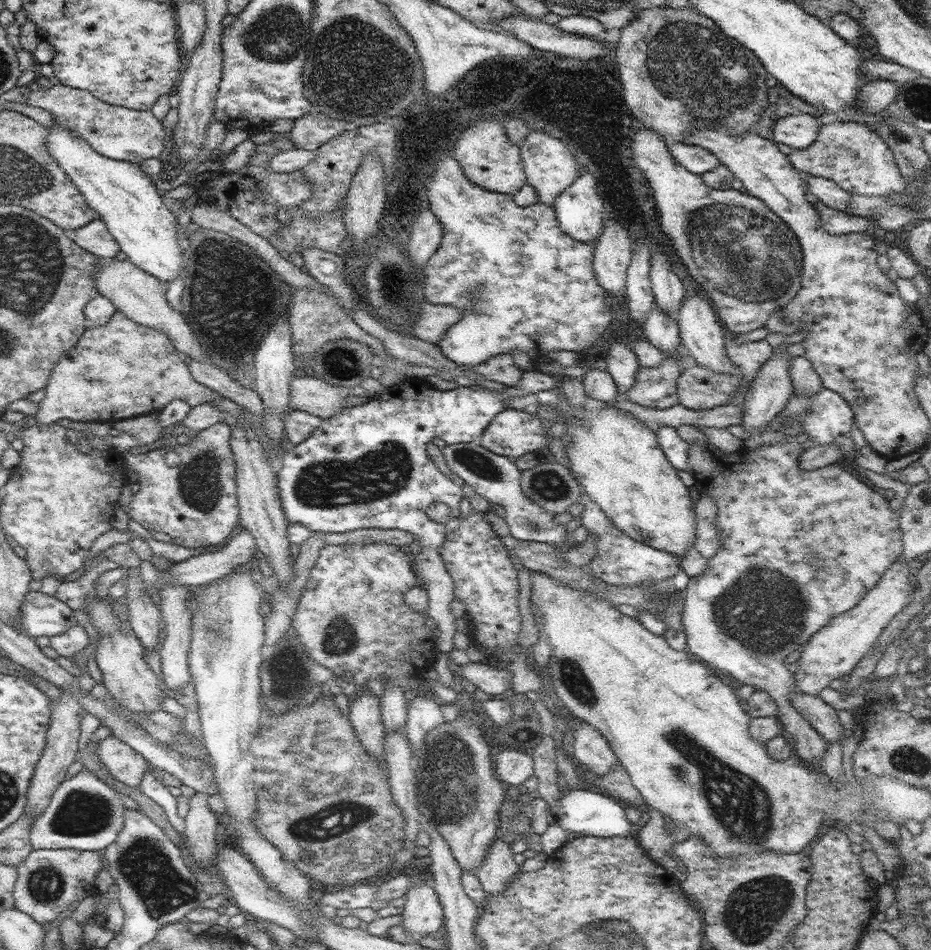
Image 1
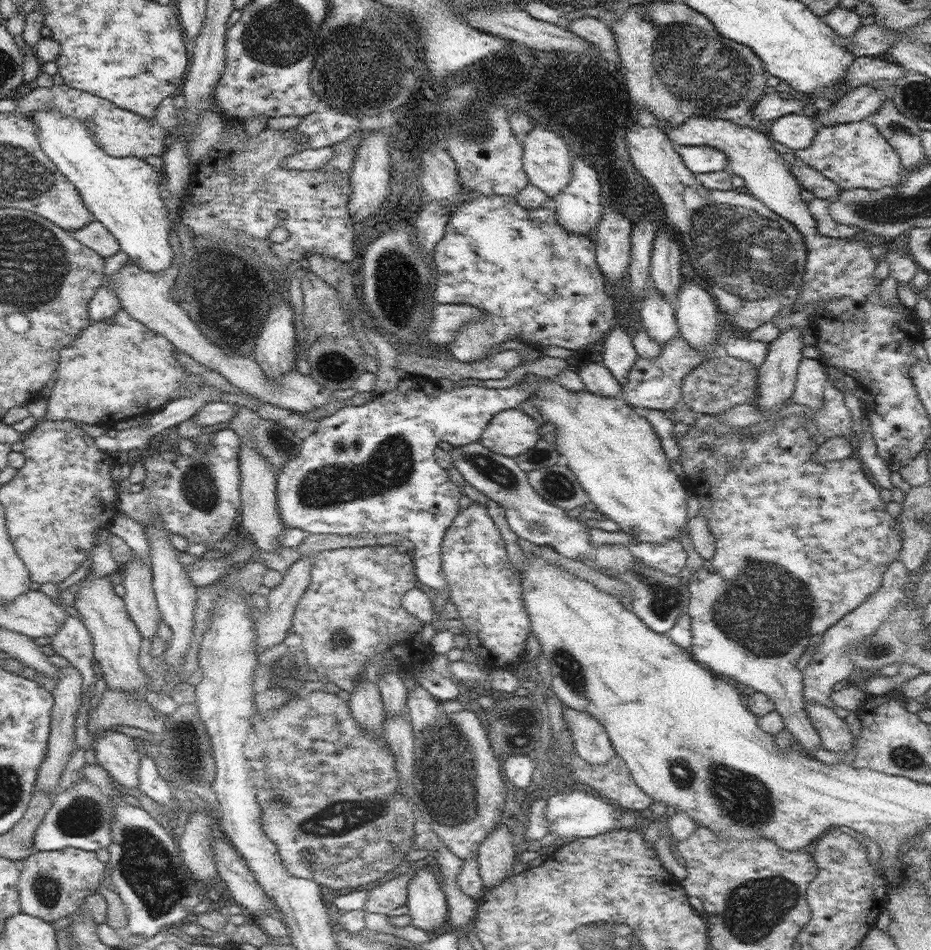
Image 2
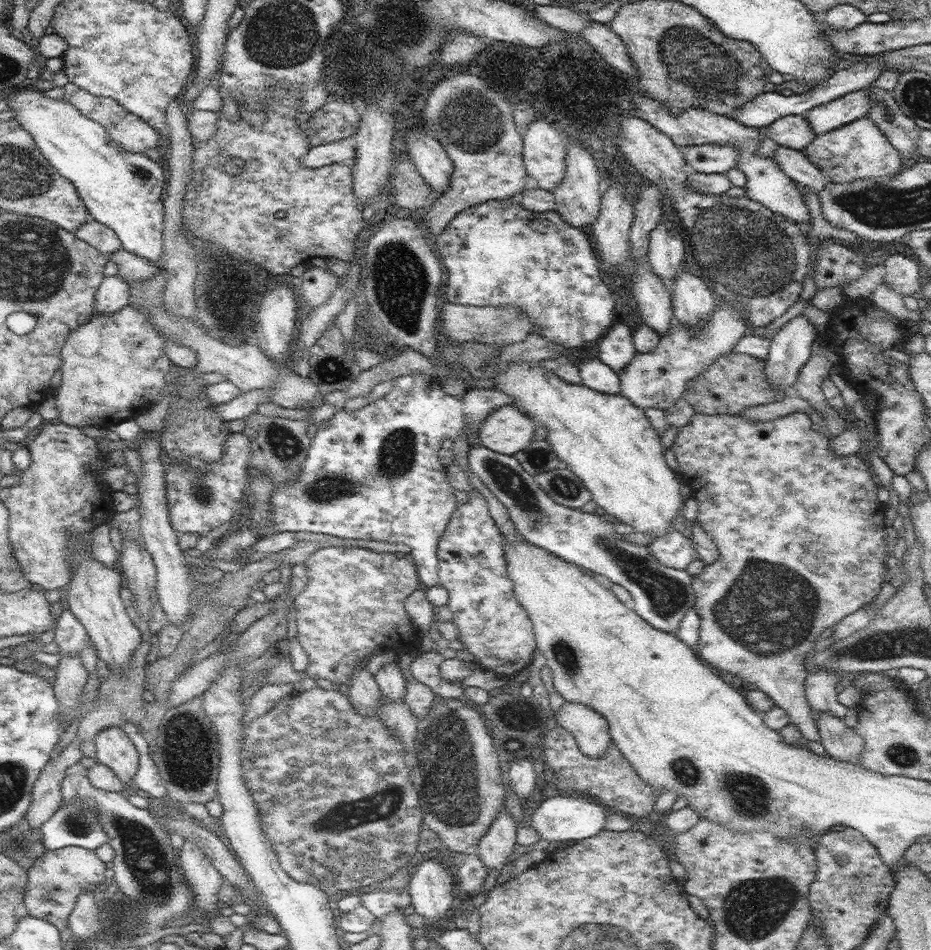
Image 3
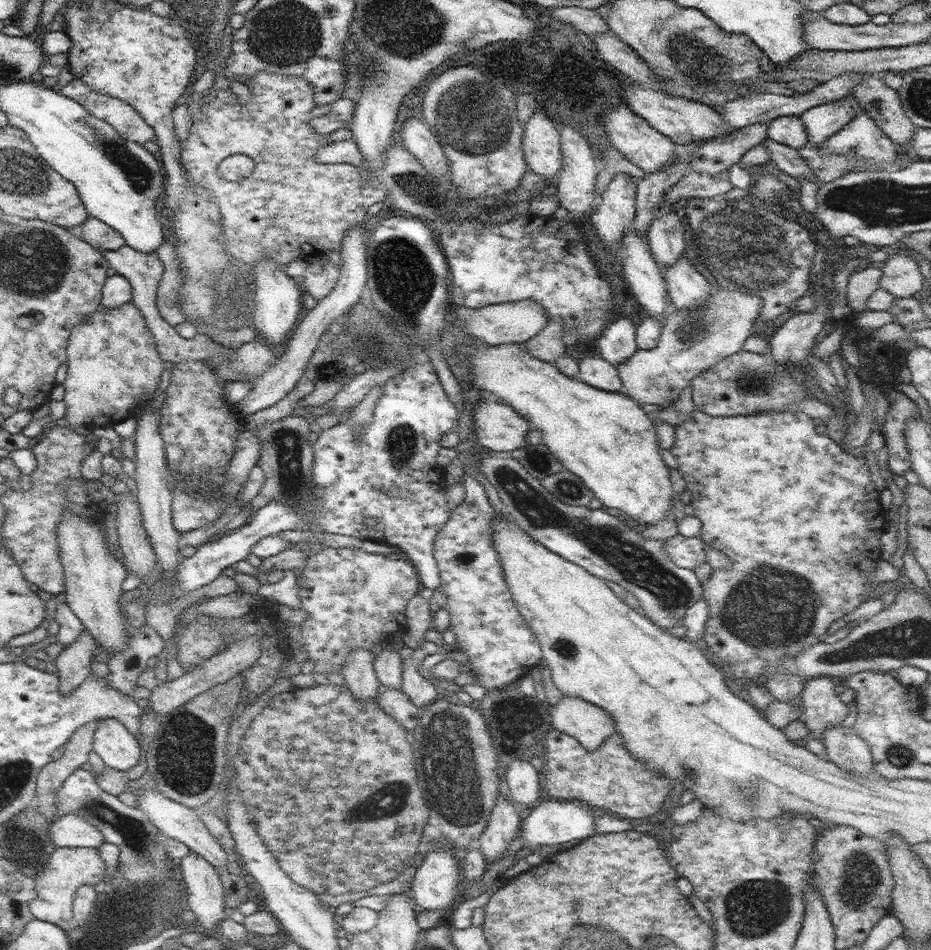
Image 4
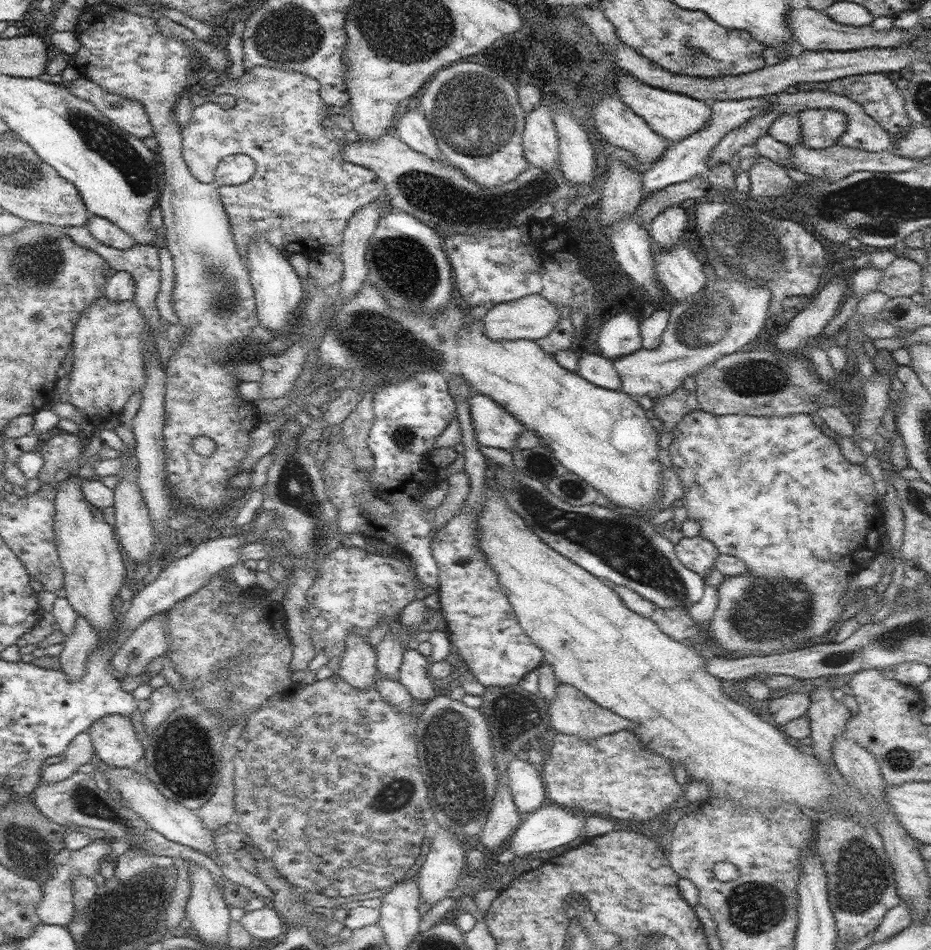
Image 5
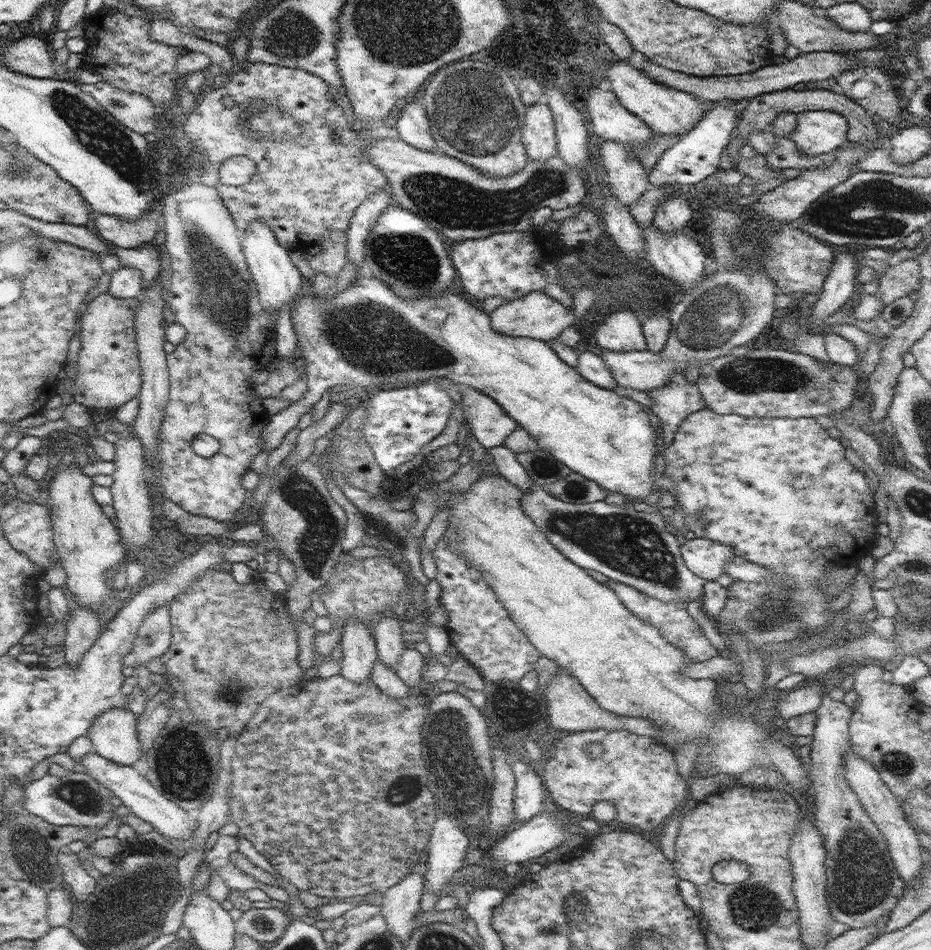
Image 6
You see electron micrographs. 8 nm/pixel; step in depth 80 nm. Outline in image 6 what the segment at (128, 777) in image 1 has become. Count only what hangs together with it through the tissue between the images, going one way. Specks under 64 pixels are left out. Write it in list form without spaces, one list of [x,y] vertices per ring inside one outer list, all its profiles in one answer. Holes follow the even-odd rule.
[[[126,707],[111,708],[100,713],[88,732],[93,751],[114,763],[134,764],[142,756],[137,717]]]

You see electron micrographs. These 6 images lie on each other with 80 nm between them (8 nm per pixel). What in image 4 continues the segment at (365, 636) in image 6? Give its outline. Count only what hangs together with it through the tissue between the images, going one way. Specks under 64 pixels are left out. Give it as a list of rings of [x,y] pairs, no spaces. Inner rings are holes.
[[[354,648],[346,659],[343,683],[359,700],[358,704],[377,698],[380,682],[376,678],[374,664],[375,656],[371,650],[364,650],[364,648]]]

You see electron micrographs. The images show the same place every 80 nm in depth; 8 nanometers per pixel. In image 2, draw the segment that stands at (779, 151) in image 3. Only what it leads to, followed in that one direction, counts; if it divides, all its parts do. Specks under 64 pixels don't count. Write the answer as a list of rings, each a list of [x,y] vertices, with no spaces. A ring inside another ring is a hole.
[[[794,152],[786,155],[786,159],[788,159],[790,169],[792,169],[792,175],[798,179],[803,189],[810,191],[817,198],[827,200],[828,202],[838,200],[840,188],[833,180],[823,176],[820,172],[816,172],[814,168],[804,165],[802,160],[798,160],[794,156]]]

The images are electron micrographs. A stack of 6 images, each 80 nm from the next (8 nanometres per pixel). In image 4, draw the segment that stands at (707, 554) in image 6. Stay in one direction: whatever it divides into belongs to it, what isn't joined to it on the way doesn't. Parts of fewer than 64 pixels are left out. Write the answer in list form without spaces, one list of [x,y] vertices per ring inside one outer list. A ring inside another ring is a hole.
[[[675,535],[672,539],[665,541],[664,552],[668,553],[676,566],[696,570],[700,564],[707,562],[705,541],[700,536],[684,537]]]

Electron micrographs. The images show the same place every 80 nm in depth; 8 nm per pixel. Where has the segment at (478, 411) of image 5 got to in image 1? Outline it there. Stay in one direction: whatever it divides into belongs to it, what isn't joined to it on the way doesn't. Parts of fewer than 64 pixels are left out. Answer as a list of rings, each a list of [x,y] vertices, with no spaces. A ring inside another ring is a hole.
[[[510,408],[488,423],[479,443],[500,456],[512,459],[531,450],[548,447],[549,437],[538,417]]]

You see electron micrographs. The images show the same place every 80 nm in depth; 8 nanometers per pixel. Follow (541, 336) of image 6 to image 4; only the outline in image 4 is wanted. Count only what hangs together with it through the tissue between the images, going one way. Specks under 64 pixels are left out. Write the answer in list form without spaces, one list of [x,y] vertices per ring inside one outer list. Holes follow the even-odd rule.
[[[526,299],[510,301],[485,307],[458,308],[458,320],[464,320],[468,333],[474,339],[482,339],[486,344],[524,343],[529,337],[536,336],[549,321],[549,314],[539,302]]]

